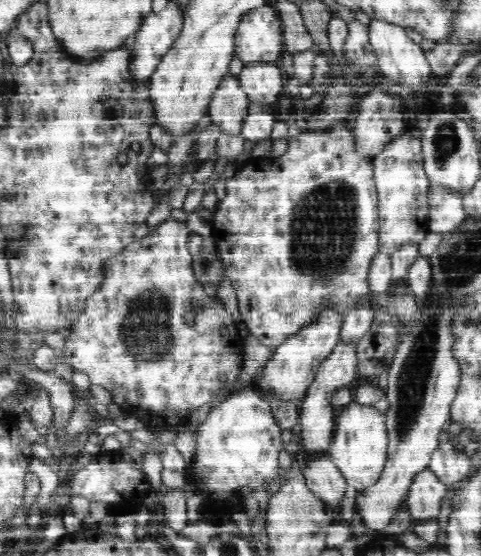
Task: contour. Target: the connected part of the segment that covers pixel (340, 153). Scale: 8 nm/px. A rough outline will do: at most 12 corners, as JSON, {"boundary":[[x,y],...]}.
{"boundary":[[301,131],[210,220],[274,350],[368,297],[372,164]]}

